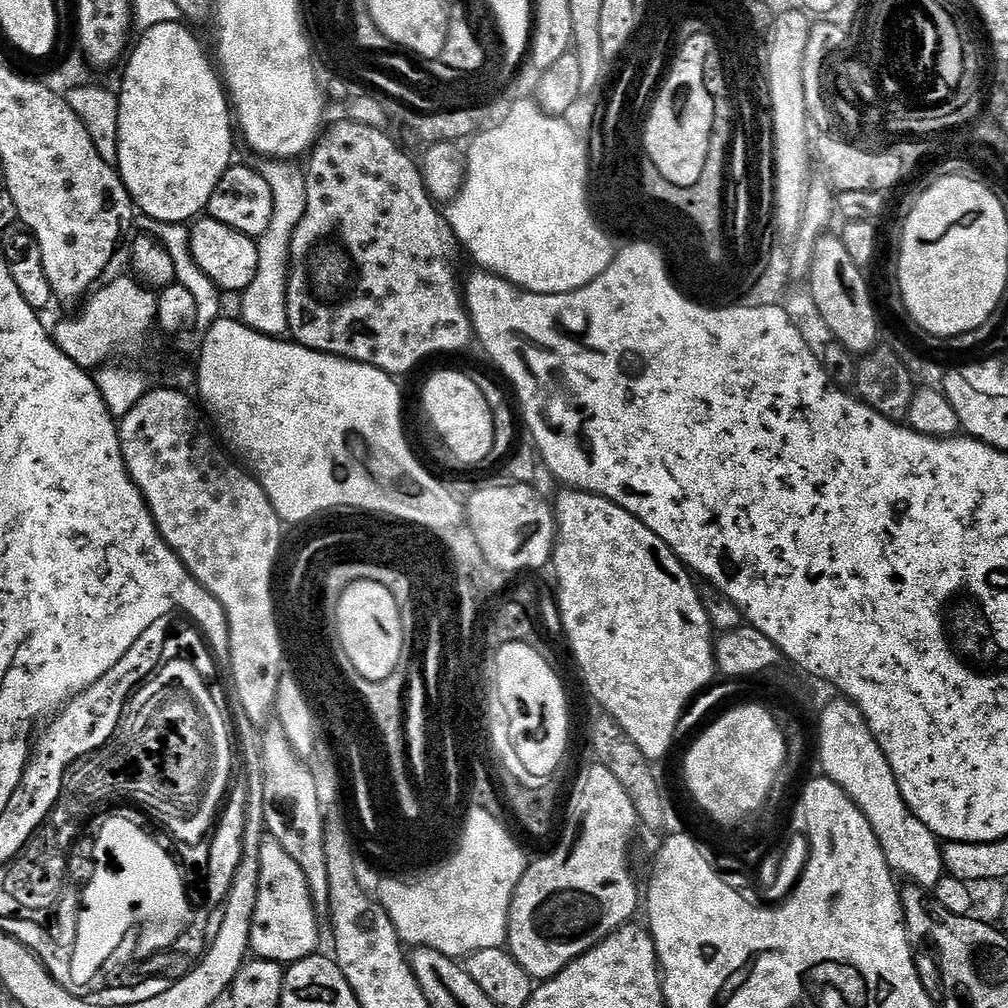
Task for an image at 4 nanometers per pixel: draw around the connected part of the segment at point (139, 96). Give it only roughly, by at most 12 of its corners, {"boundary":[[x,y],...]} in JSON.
{"boundary":[[143,29],[114,164],[149,221],[207,209],[234,120],[209,53]]}

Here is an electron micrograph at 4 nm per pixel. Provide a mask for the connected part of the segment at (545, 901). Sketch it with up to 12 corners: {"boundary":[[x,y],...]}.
{"boundary":[[580,776],[568,849],[529,863],[507,951],[533,981],[629,923],[636,804]]}

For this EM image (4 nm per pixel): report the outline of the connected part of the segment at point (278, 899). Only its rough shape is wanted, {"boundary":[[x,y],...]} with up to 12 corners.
{"boundary":[[279,842],[258,844],[248,931],[259,959],[317,951],[309,877]]}

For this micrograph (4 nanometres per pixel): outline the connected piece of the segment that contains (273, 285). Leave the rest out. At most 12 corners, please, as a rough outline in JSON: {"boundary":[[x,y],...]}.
{"boundary":[[287,159],[254,164],[274,198],[257,237],[260,300],[289,331],[292,232],[307,208],[303,171]]}

